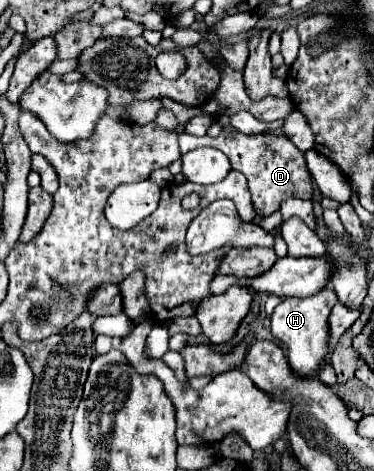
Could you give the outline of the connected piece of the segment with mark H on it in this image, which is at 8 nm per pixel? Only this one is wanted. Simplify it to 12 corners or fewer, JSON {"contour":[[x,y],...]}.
{"contour":[[327,285],[307,299],[285,297],[271,315],[297,375],[311,377],[327,355]]}

